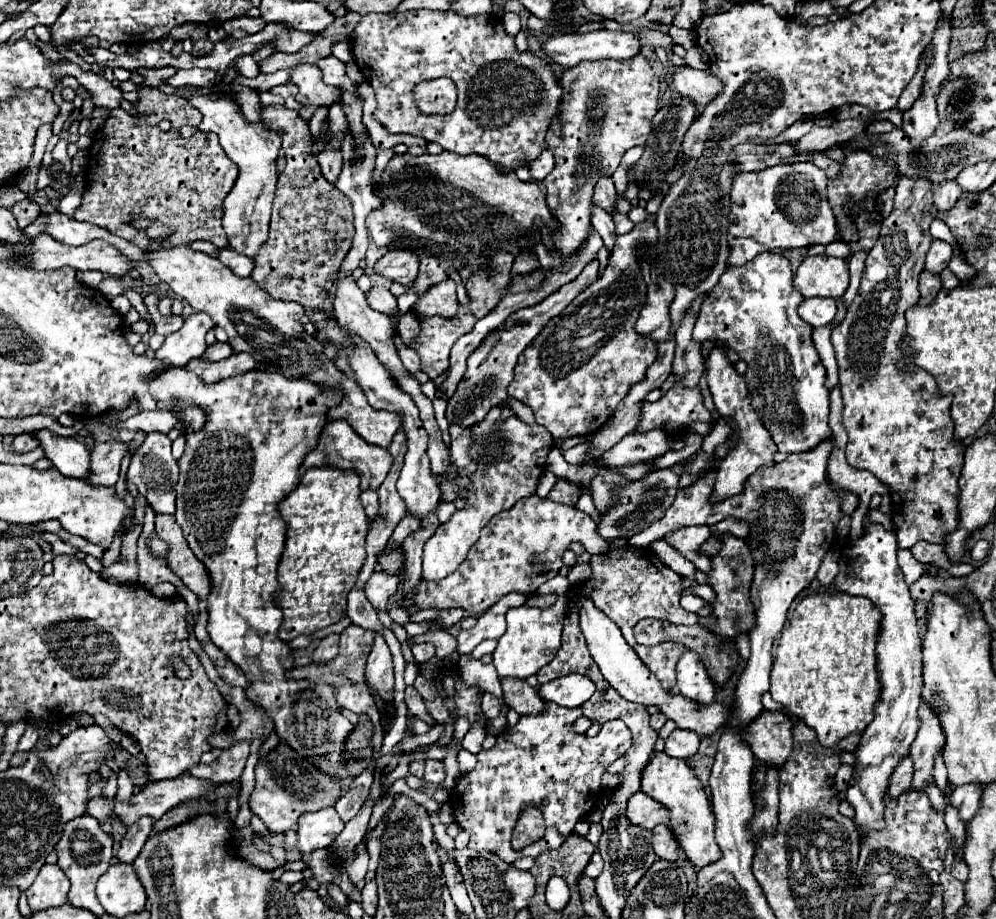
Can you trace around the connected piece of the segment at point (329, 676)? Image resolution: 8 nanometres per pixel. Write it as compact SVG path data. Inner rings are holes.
M351 624L347 630L341 632L341 650L331 662L309 664L305 668L295 668L293 672L289 672L289 676L293 676L295 680L307 678L307 680L313 680L313 682L325 682L325 684L335 688L337 702L339 702L341 708L347 708L347 710L351 710L355 714L367 714L373 720L374 734L371 745L374 750L378 751L381 748L385 732L379 710L375 706L375 700L373 700L373 696L371 696L371 692L369 692L369 688L365 684L365 664L367 664L367 654L371 652L373 642L375 642L375 632L363 630L363 628Z

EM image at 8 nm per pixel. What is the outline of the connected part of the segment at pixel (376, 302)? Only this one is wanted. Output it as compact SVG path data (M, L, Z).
M373 286L369 292L365 292L365 298L367 298L367 304L373 310L379 310L383 314L389 314L389 312L397 310L397 298L389 290L385 290L385 288Z

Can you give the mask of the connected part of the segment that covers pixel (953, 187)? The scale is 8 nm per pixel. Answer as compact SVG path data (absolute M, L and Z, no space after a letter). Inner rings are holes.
M951 180L951 182L943 182L939 186L939 190L933 194L933 202L935 202L939 212L945 212L945 210L951 210L955 206L959 196L961 196L959 184L955 180Z

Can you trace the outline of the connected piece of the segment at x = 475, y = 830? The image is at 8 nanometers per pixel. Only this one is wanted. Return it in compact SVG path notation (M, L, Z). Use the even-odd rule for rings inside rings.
M545 702L543 714L521 716L521 720L513 728L505 728L497 736L497 744L491 750L483 750L477 754L479 762L477 762L475 770L463 774L457 780L455 790L453 790L453 814L455 814L457 824L471 834L471 840L469 840L471 850L493 852L507 864L511 864L523 856L535 858L545 850L557 850L563 844L563 840L573 832L575 824L591 812L595 800L601 794L601 776L617 758L621 758L631 748L631 732L627 730L625 722L611 720L611 722L603 724L601 732L595 738L589 738L589 736L577 734L573 730L575 720L581 716L583 716L583 710L563 708L563 706ZM527 806L535 806L543 812L547 832L545 832L543 840L527 846L521 852L515 852L511 848L511 834L519 820L519 814Z

